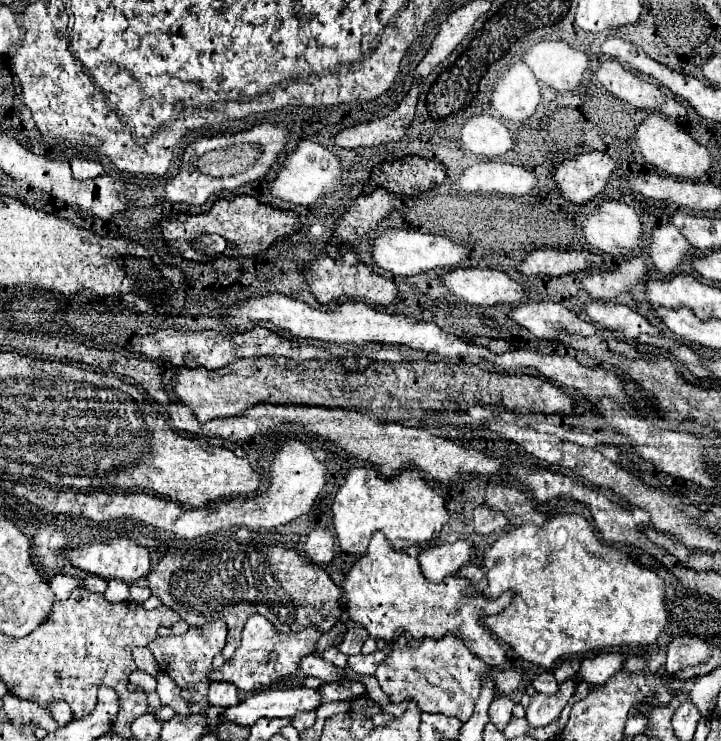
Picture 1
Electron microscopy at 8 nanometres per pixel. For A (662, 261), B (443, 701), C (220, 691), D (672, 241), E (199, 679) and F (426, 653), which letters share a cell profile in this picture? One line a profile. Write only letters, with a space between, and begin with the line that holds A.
A D
B F
C
E

